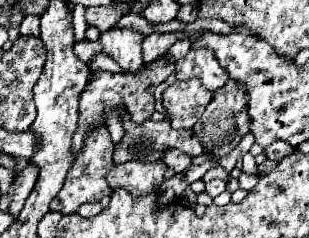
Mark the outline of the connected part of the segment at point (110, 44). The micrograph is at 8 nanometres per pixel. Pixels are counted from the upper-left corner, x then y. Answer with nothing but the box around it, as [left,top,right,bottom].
[99,28,143,72]

